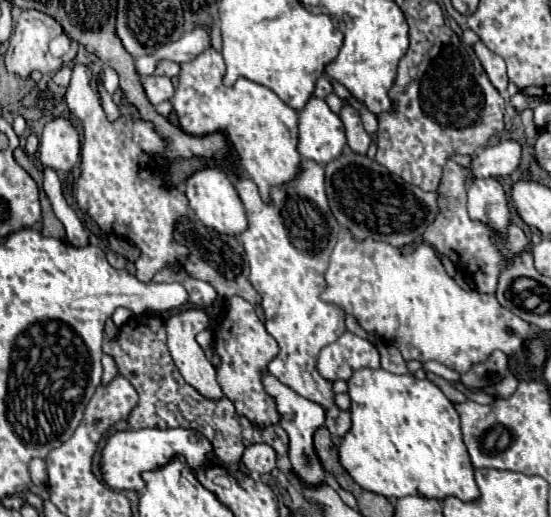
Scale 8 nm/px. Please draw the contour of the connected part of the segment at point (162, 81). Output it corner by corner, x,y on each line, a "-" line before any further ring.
148,76
142,80
142,86
146,90
148,100
156,106
164,100
170,100
174,96
174,86
172,80
166,76

